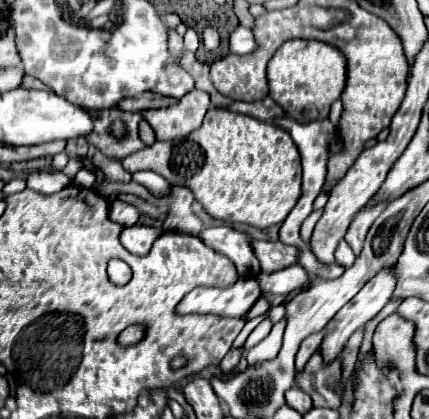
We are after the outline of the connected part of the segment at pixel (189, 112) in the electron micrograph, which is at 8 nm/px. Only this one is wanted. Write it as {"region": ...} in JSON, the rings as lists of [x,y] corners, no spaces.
{"region":[[[195,88],[189,94],[185,94],[175,106],[141,110],[139,114],[147,118],[149,126],[157,134],[157,140],[173,140],[183,138],[191,130],[199,128],[209,110],[209,104],[209,94]]]}

